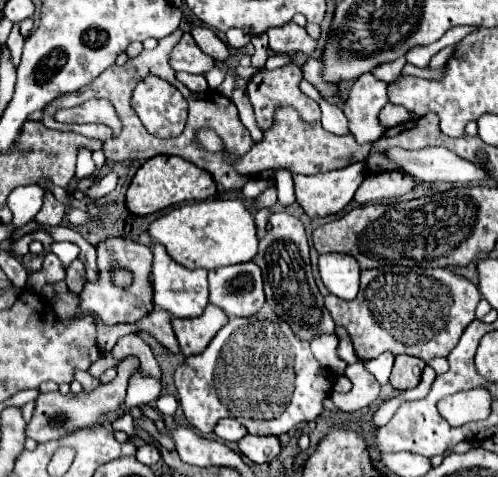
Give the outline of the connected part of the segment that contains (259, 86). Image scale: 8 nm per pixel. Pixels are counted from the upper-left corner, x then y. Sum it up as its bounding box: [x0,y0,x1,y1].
[246,64,320,130]

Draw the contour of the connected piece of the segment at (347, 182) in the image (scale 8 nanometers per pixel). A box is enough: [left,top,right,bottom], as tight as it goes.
[292,162,364,216]

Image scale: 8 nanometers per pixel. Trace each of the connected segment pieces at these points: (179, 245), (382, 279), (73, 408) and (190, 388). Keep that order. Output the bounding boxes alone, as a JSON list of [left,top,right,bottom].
[[148,200,258,270],[326,268,482,362],[26,356,140,444],[174,304,332,436]]

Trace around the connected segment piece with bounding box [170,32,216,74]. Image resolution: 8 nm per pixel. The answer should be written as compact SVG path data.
M186 32L172 52L170 65L172 65L175 71L190 72L190 74L206 74L208 70L212 70L216 66L216 62L214 62L214 58L204 54L196 46L192 34Z

